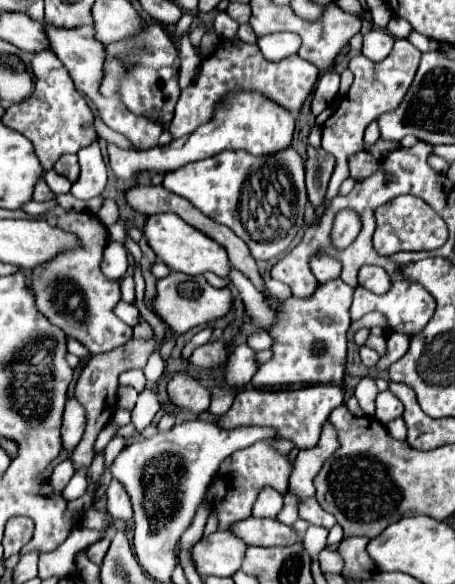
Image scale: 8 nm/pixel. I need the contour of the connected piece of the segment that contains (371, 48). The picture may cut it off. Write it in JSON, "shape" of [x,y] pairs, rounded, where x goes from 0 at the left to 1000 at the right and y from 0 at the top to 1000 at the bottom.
{"shape":[[[811,51],[798,65],[798,92],[820,106],[851,99],[868,72],[868,65],[851,51]]]}

